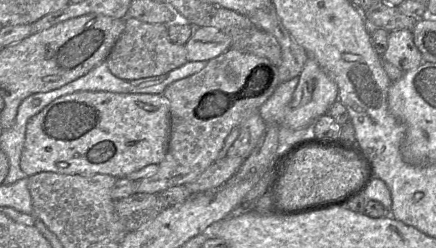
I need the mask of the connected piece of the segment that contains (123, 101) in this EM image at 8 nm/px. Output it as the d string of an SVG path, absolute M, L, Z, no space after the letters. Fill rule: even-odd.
M80 91L61 96L34 115L26 125L20 168L31 176L39 172L108 174L125 177L149 164L163 161L170 137L170 107L163 94Z

